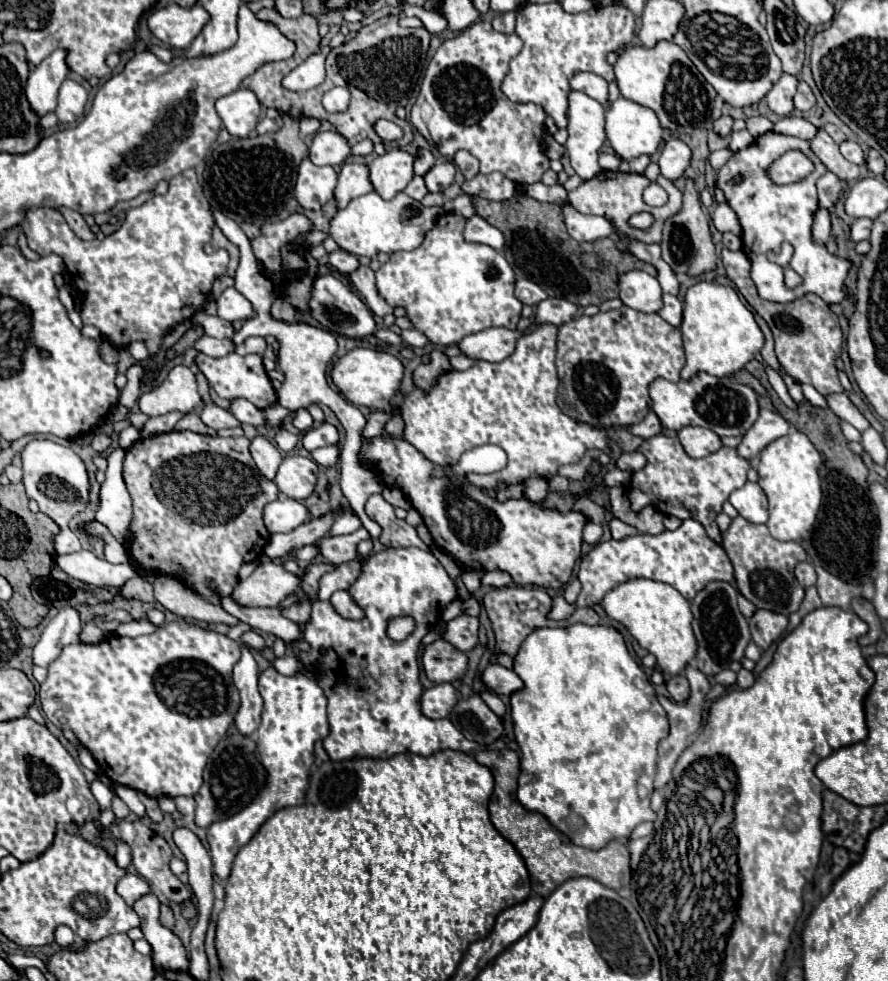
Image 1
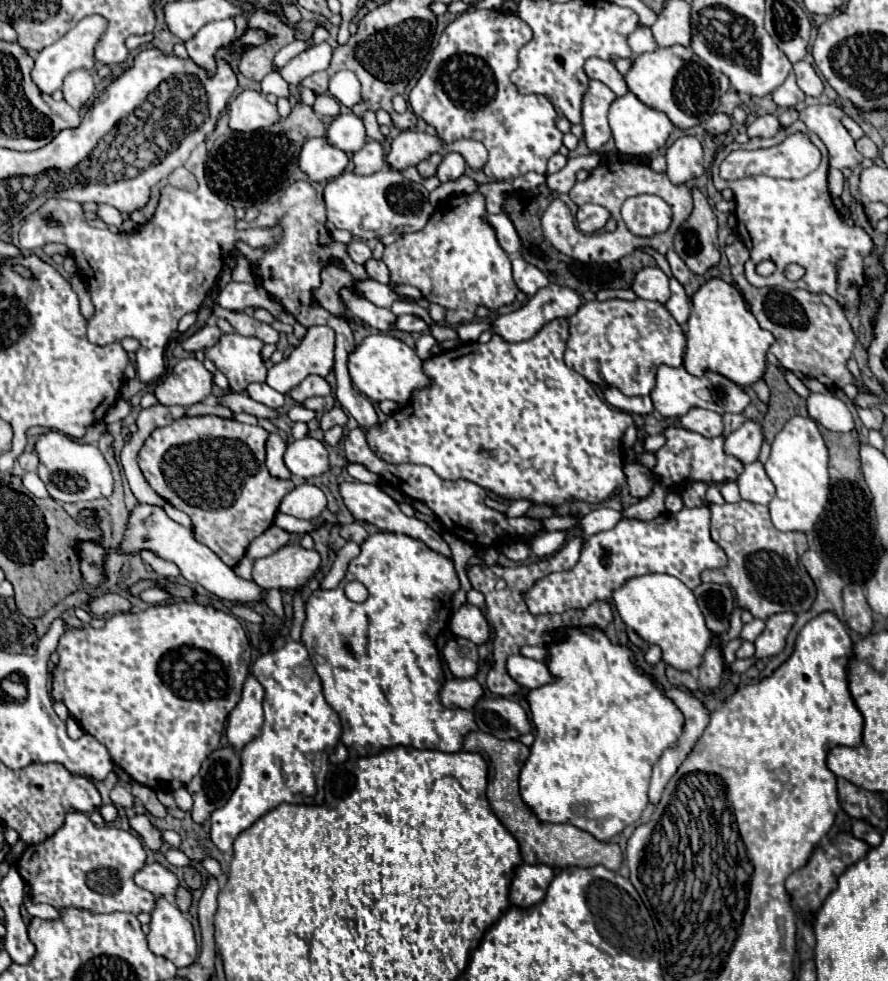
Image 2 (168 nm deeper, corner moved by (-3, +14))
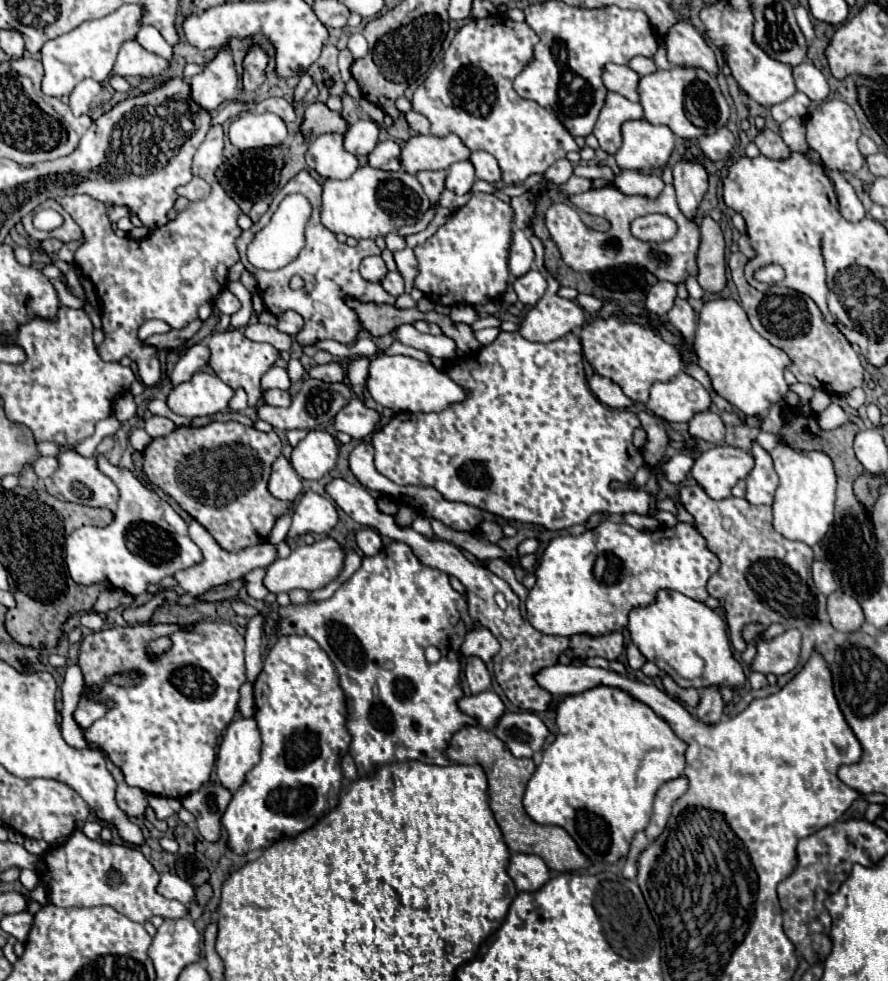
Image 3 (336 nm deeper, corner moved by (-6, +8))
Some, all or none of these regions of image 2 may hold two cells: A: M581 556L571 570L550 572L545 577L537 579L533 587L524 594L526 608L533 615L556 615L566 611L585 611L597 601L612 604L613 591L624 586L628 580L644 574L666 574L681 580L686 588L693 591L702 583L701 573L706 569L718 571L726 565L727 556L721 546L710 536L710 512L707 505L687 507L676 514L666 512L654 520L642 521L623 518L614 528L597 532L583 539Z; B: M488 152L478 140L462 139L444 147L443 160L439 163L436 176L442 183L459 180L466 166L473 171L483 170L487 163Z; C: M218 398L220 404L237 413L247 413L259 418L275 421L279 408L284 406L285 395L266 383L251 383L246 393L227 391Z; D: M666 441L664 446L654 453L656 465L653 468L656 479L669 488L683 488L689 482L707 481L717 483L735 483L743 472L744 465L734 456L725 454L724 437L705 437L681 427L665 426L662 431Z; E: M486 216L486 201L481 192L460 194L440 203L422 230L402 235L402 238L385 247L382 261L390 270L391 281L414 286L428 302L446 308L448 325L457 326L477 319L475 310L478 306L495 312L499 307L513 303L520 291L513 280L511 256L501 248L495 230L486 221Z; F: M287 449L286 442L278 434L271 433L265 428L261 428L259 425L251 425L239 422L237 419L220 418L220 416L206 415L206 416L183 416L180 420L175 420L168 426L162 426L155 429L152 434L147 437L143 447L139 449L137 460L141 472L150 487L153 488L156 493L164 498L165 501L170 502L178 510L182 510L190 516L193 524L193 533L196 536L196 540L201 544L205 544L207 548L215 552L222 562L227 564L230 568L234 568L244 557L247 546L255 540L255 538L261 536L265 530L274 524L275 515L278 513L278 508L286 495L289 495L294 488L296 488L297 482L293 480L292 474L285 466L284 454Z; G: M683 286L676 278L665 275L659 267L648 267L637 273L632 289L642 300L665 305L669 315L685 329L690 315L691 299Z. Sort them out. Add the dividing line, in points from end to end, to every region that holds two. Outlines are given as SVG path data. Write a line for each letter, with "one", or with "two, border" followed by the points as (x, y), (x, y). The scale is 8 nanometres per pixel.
A: one
B: two, border (444, 154), (449, 151), (456, 151), (467, 165)
C: two, border (246, 393), (257, 401), (277, 410)
D: one
E: one
F: two, border (270, 434), (265, 442), (266, 468), (271, 475), (279, 479), (292, 479)
G: two, border (670, 278), (670, 295), (665, 304)

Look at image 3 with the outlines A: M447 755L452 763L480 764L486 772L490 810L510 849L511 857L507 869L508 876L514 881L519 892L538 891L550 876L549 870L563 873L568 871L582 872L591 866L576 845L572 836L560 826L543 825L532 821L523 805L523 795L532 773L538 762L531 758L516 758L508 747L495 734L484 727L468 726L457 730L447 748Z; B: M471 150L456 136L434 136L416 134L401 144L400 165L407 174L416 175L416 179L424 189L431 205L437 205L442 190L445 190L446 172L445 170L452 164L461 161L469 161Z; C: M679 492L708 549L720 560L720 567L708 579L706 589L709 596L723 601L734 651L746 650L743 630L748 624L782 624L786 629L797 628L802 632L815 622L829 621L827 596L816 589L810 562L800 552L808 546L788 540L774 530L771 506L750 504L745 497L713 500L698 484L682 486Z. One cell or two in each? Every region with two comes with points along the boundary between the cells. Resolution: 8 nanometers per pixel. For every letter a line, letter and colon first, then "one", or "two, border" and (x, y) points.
A: two, border (511, 855), (514, 853), (532, 853), (537, 855), (549, 869)
B: two, border (444, 170), (421, 170), (415, 174)
C: one

